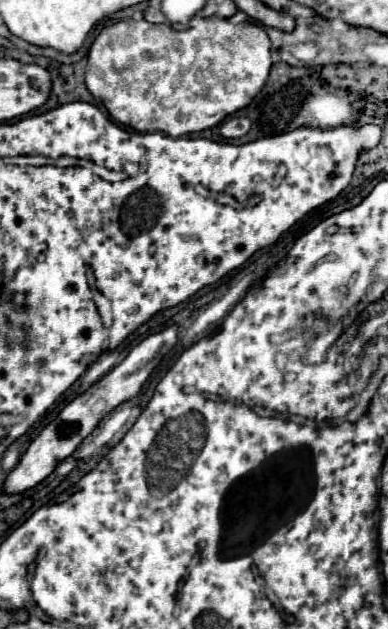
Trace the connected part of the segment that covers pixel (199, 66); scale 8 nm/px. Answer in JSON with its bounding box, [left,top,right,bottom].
[85,16,271,138]

